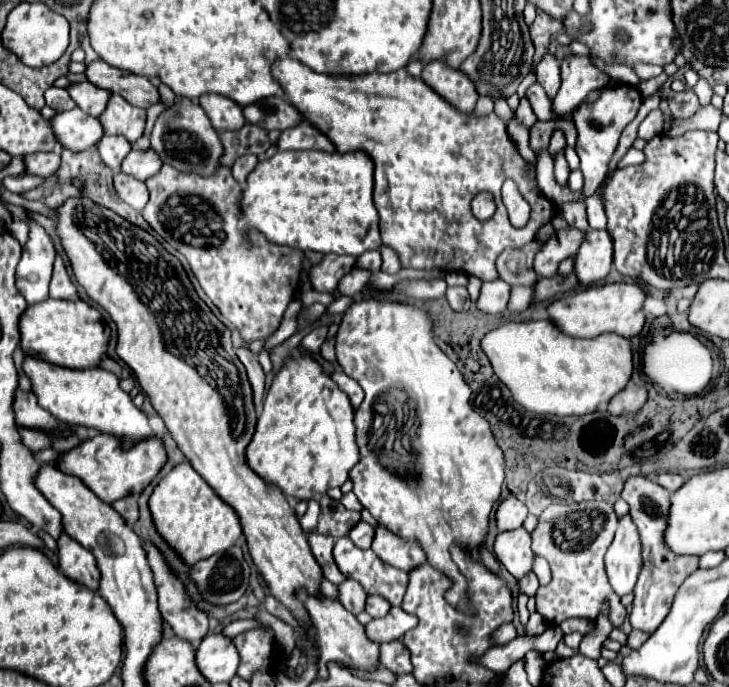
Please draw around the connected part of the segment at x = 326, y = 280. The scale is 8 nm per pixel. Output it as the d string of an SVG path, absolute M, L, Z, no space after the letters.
M326 254L324 260L310 268L308 278L316 292L334 292L340 278L348 274L354 268L356 258L350 256L338 256L338 254Z

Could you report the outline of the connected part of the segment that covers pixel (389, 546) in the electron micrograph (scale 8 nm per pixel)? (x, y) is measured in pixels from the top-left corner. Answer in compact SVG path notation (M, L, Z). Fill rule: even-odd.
M378 524L374 530L374 540L372 540L372 550L390 566L400 568L404 572L410 572L412 568L420 566L426 562L426 554L422 546L416 542L406 542L406 538L396 538L394 532L386 530L386 526Z

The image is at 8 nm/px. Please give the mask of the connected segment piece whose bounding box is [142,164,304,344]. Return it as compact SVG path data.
M164 164L154 178L146 180L146 186L150 190L150 200L142 210L146 222L164 240L168 240L172 248L188 258L190 268L198 278L202 290L218 306L222 316L236 326L246 344L254 340L266 340L278 328L284 310L300 290L300 266L304 260L304 252L286 246L274 246L266 242L258 232L252 234L254 246L248 246L246 238L238 230L238 198L242 194L242 186L234 180L230 168L220 166L218 174L202 178L200 174L182 174L174 166Z

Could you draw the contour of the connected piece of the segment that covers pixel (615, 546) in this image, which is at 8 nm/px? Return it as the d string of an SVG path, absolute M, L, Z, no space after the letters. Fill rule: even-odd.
M626 514L618 520L614 542L606 552L606 572L614 592L618 596L630 594L636 586L640 570L642 570L642 544L634 520L630 520L630 514Z

